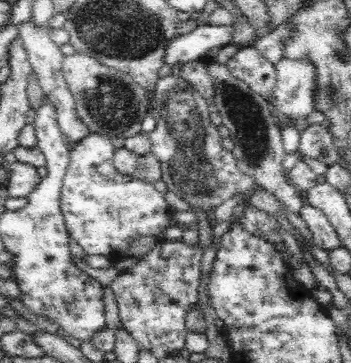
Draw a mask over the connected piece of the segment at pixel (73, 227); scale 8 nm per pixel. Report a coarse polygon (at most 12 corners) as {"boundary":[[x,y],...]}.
{"boundary":[[112,138],[70,147],[60,188],[86,254],[122,258],[174,211],[153,183],[120,174]]}

